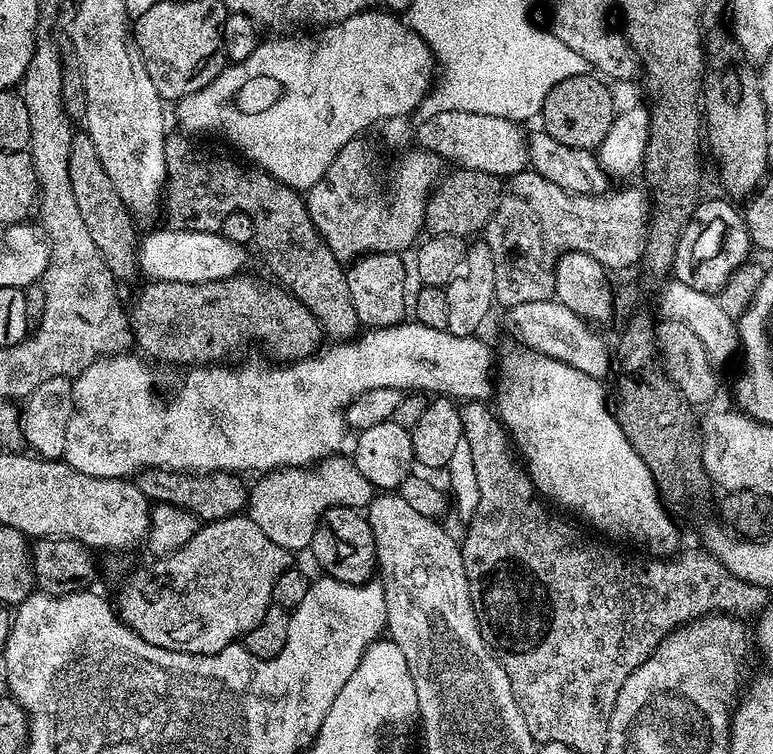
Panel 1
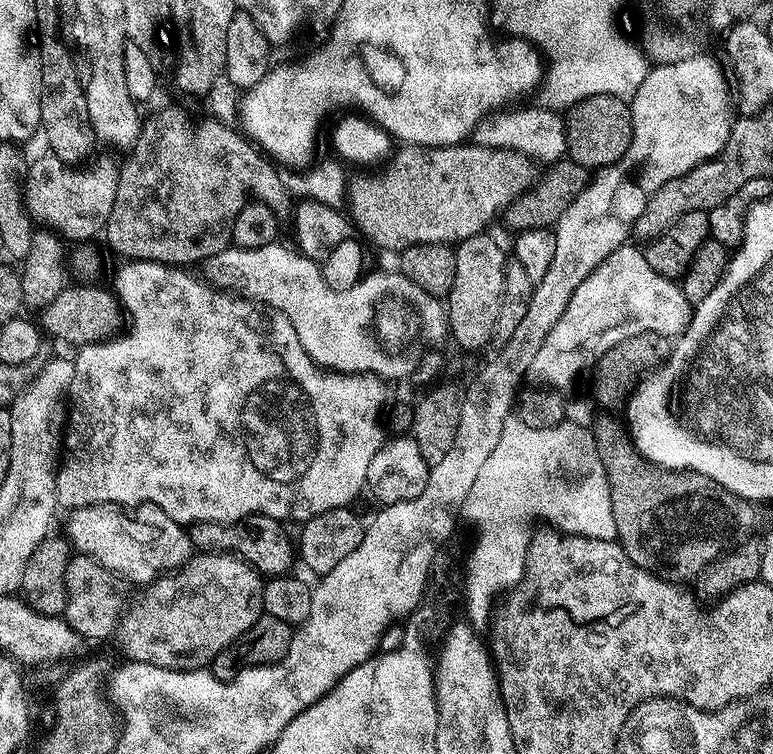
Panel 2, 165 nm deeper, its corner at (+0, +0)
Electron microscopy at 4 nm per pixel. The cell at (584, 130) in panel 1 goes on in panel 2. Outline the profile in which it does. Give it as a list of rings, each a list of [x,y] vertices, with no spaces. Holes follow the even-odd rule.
[[[610,94],[587,96],[584,100],[577,101],[571,108],[567,109],[563,122],[566,146],[568,147],[567,159],[572,160],[575,164],[580,164],[585,170],[598,170],[606,164],[618,162],[626,154],[626,150],[632,141],[631,107],[625,101],[619,100],[617,96]]]

